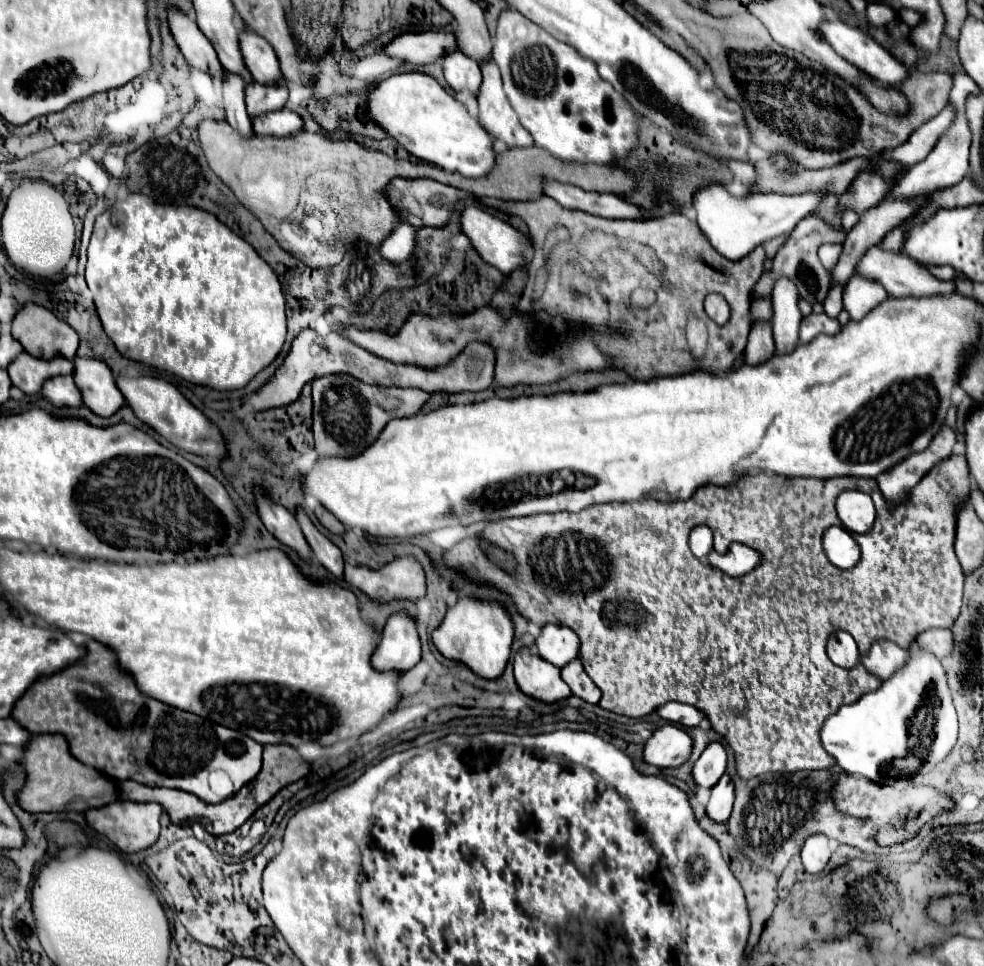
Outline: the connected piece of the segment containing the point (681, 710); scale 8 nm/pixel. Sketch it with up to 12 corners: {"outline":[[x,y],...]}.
{"outline":[[667,702],[657,714],[681,726],[711,728],[703,710]]}

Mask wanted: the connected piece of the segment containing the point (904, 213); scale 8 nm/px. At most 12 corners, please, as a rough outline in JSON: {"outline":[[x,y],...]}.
{"outline":[[885,200],[863,212],[845,238],[831,286],[845,284],[863,250],[923,206]]}

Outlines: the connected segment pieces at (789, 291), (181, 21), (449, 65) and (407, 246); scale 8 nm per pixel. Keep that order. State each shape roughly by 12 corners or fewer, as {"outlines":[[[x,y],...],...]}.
{"outlines":[[[791,280],[773,294],[775,352],[799,344],[801,312]],[[171,10],[175,42],[193,68],[223,80],[225,68],[199,26]],[[459,50],[443,56],[447,84],[477,96],[481,70]],[[399,224],[383,242],[381,256],[403,264],[417,246],[417,226]]]}

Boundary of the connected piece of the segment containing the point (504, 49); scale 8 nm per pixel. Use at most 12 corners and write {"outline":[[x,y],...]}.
{"outline":[[513,8],[493,60],[535,146],[609,166],[639,116]]}

